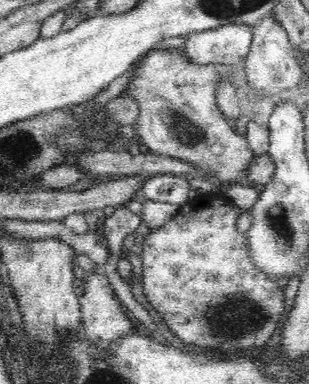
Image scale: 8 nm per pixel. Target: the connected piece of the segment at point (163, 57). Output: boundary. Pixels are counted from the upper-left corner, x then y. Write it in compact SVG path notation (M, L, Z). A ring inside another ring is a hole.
M181 48L156 49L148 52L142 62L131 75L130 82L123 90L125 95L131 95L138 104L138 119L132 125L140 143L146 145L149 151L156 155L167 155L182 159L196 166L201 176L213 181L243 182L250 160L255 153L250 149L246 136L239 135L235 127L226 121L216 101L218 81L224 75L234 76L235 65L220 63L194 64Z

